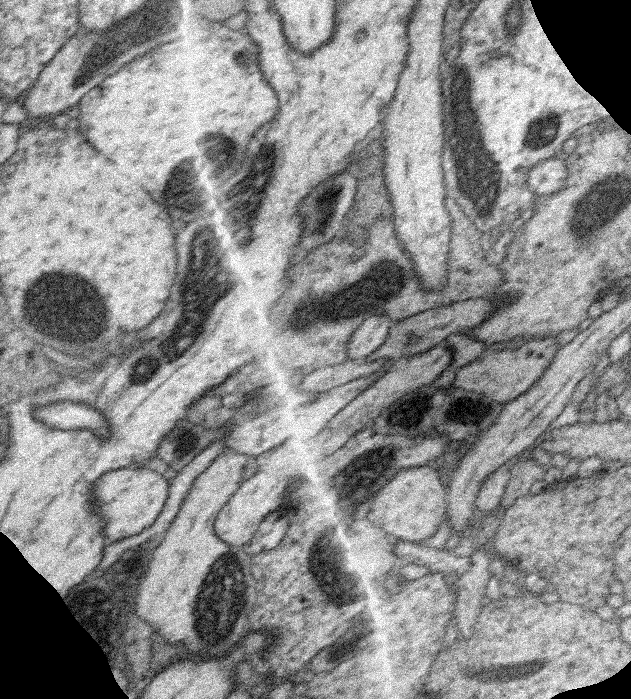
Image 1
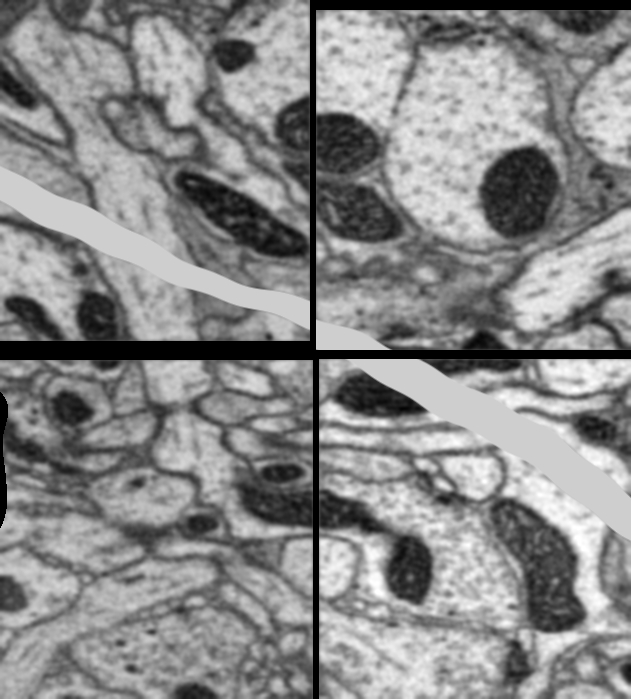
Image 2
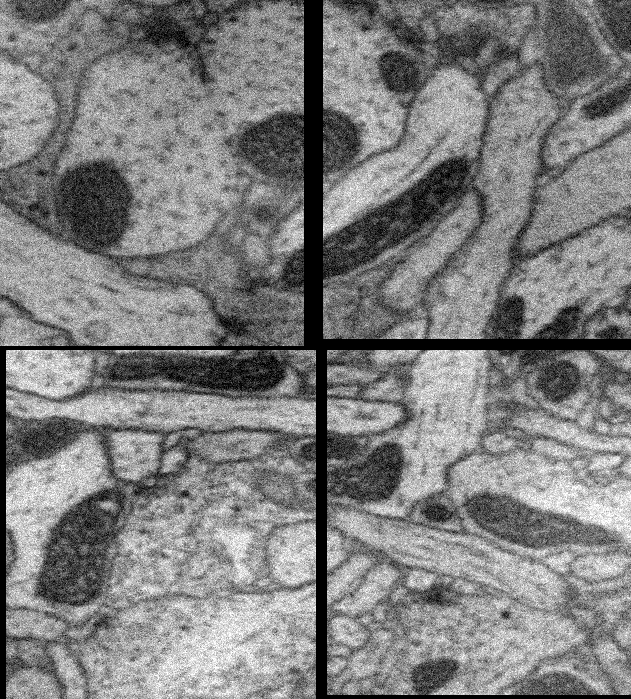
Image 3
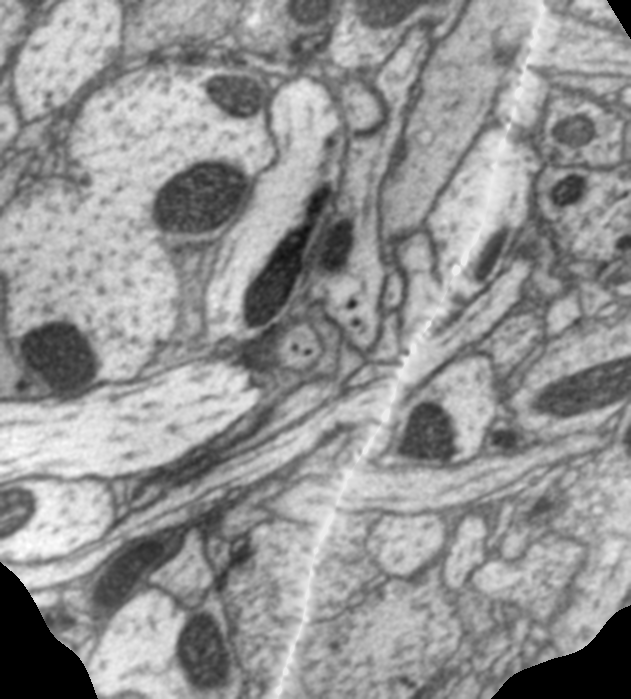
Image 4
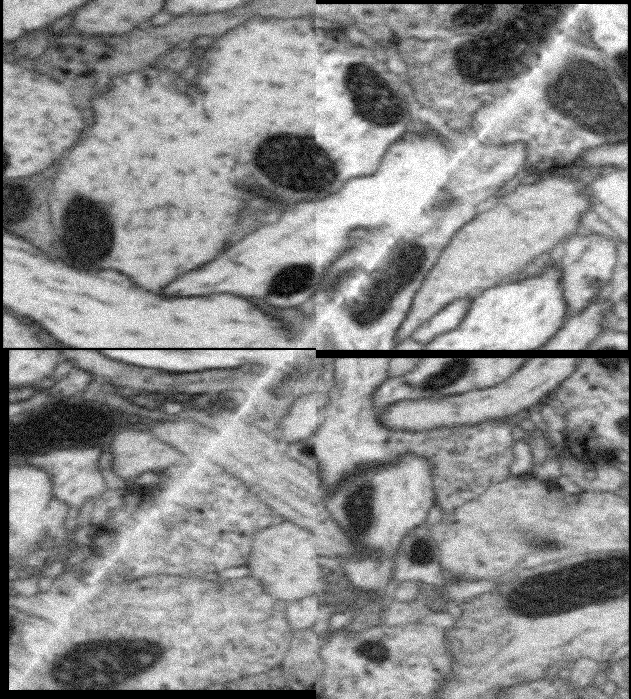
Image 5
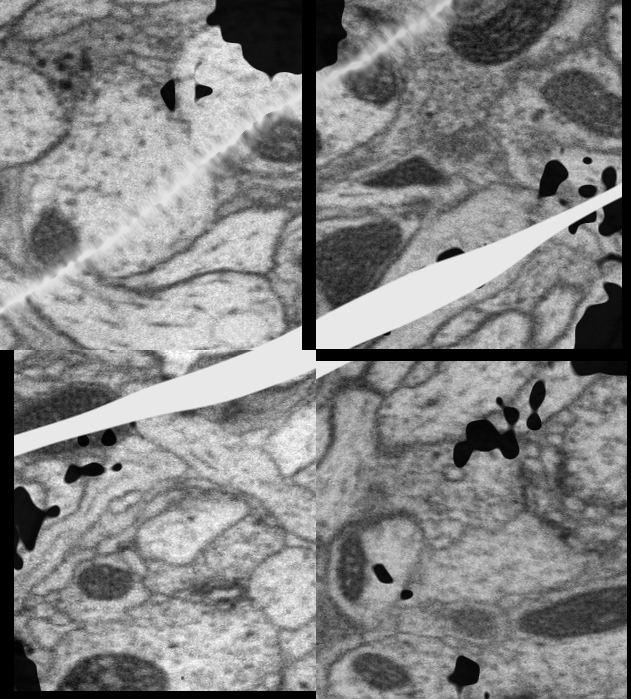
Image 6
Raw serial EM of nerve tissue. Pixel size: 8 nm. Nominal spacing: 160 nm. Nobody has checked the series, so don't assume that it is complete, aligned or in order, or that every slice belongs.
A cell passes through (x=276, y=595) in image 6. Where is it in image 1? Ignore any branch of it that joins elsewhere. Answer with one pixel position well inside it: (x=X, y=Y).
(x=411, y=506)

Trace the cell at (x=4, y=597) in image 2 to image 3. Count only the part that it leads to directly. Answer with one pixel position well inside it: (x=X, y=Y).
(x=596, y=568)

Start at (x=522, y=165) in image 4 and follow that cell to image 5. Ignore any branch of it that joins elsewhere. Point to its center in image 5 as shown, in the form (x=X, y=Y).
(x=503, y=326)

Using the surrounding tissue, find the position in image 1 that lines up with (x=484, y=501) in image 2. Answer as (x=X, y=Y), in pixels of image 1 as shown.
(x=232, y=556)

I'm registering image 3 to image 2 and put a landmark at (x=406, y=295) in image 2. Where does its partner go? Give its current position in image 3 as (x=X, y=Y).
(x=219, y=296)

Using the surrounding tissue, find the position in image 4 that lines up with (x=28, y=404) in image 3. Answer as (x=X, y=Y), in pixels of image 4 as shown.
(x=91, y=556)

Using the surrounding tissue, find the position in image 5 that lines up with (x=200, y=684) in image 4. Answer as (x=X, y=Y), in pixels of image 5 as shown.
(x=54, y=565)

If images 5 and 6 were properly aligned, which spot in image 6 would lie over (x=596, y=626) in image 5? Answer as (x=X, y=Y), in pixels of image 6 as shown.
(x=606, y=656)

